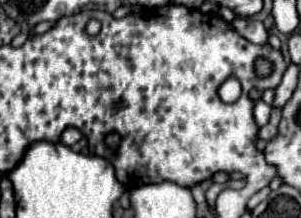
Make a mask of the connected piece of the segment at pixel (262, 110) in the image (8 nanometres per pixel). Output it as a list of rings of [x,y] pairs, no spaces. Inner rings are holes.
[[[263,100],[256,102],[254,106],[254,118],[258,122],[258,126],[266,126],[270,120],[272,106],[266,104]]]

